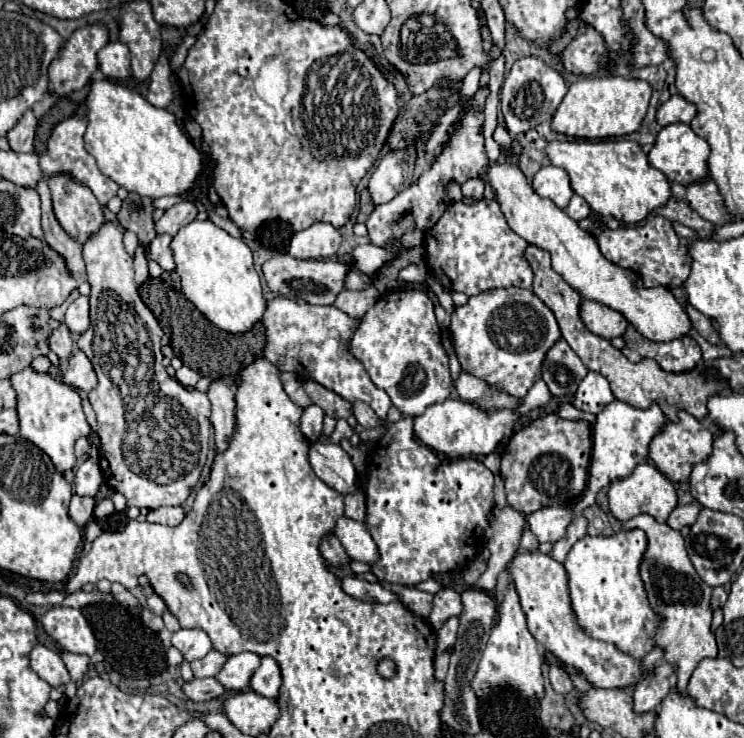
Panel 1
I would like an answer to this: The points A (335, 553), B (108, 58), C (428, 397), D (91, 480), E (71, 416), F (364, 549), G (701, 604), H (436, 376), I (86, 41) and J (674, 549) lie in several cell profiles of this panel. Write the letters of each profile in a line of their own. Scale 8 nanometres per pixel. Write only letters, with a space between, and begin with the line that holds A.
A
B
C H
D
E
F
G J
I

